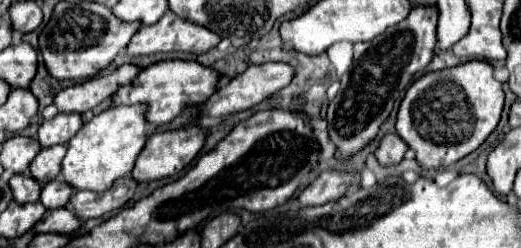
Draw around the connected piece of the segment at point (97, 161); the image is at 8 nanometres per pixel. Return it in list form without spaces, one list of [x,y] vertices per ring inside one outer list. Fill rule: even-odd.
[[[137,104],[117,106],[117,108],[103,110],[93,120],[89,120],[67,144],[67,154],[61,162],[63,180],[75,190],[105,192],[113,186],[117,178],[129,176],[135,164],[135,158],[139,156],[147,140],[147,124],[145,124],[143,112],[145,108]]]

